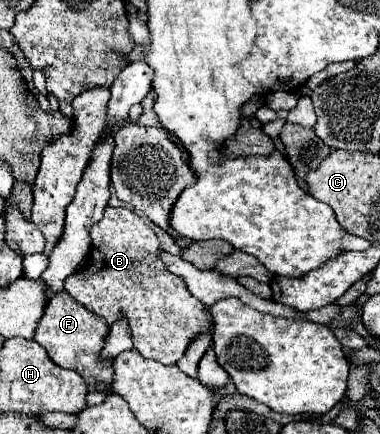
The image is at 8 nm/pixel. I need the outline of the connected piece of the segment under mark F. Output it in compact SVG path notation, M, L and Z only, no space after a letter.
M59 291L59 295L53 295L45 307L45 315L35 331L35 341L45 347L55 365L75 369L79 375L83 375L87 387L97 389L97 385L105 385L107 391L111 391L111 359L101 359L107 335L109 327L103 323L103 319L99 319L99 315L87 311L87 307L81 307L81 303L75 303L67 291Z

